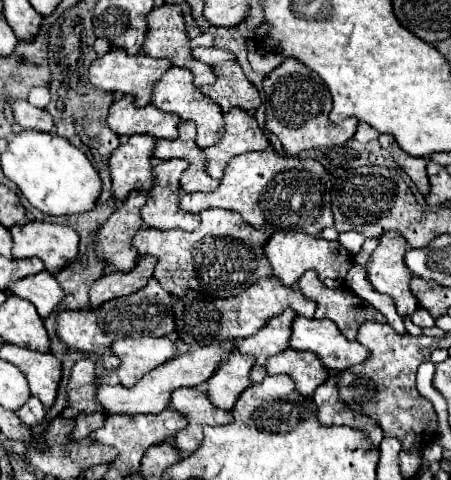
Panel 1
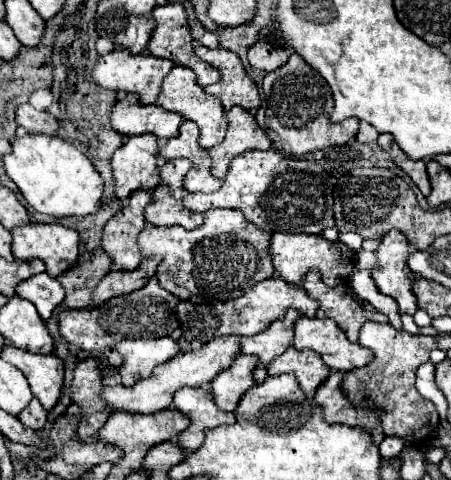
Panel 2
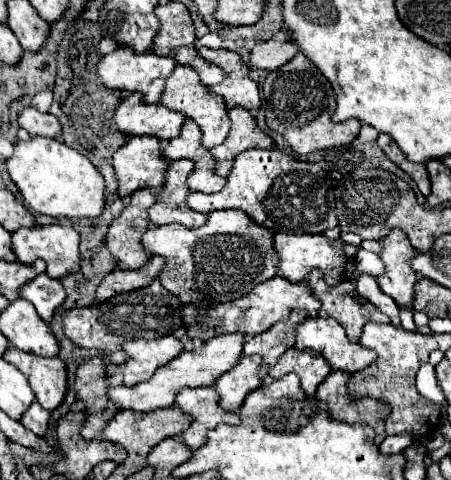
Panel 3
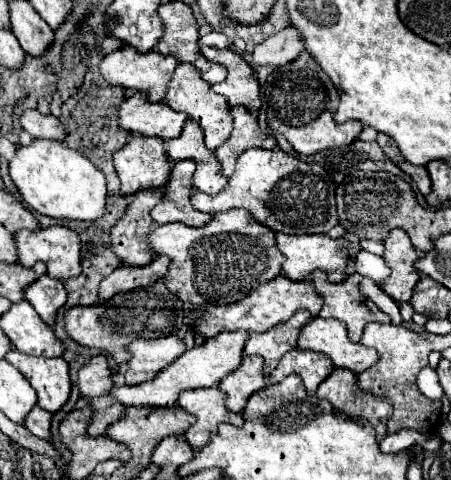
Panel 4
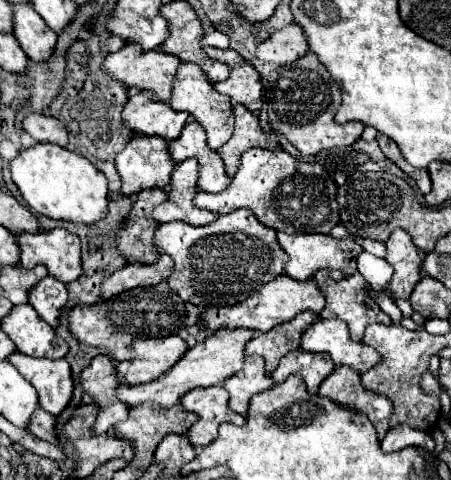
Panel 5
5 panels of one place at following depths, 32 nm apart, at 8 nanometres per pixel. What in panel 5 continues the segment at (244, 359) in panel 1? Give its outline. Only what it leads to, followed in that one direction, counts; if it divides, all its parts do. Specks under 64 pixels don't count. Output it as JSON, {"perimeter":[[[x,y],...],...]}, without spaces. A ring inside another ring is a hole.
{"perimeter":[[[246,356],[244,368],[236,376],[230,376],[222,386],[230,392],[230,408],[238,414],[246,414],[250,398],[272,388],[274,380],[266,372],[262,356]]]}

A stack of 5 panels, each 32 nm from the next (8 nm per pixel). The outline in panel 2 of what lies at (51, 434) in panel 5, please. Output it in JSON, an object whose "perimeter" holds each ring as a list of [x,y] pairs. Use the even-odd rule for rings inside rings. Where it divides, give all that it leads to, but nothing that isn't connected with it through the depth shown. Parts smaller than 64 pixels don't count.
{"perimeter":[[[34,398],[28,408],[24,408],[24,412],[20,412],[20,422],[26,426],[26,428],[32,428],[34,432],[42,430],[44,424],[46,424],[46,418],[48,418],[48,410],[42,408],[42,404]]]}

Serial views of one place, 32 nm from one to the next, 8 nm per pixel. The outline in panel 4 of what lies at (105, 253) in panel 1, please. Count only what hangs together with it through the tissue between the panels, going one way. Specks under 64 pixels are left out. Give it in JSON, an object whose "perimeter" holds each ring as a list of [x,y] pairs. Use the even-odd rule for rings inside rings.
{"perimeter":[[[140,190],[132,196],[128,212],[112,228],[112,248],[122,258],[124,266],[144,266],[154,260],[154,252],[148,246],[148,234],[152,232],[150,210],[164,198],[160,190]]]}

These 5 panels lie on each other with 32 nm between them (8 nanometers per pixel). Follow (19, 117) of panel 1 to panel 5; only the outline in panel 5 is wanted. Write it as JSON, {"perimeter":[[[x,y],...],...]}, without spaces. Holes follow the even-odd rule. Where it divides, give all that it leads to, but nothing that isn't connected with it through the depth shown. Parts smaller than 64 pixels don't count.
{"perimeter":[[[30,114],[30,116],[24,118],[24,130],[30,136],[34,136],[38,142],[50,142],[50,144],[58,144],[58,146],[68,144],[66,126],[52,116]]]}

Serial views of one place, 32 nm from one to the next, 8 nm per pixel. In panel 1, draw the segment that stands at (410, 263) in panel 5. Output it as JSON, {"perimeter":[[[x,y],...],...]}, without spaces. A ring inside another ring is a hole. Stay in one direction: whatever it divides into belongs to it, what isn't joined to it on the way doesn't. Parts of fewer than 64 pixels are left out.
{"perimeter":[[[394,230],[386,232],[380,238],[378,248],[372,252],[372,260],[366,268],[372,286],[396,302],[400,316],[410,316],[418,308],[418,300],[410,292],[412,272],[404,264],[406,252],[408,242],[404,236]]]}

